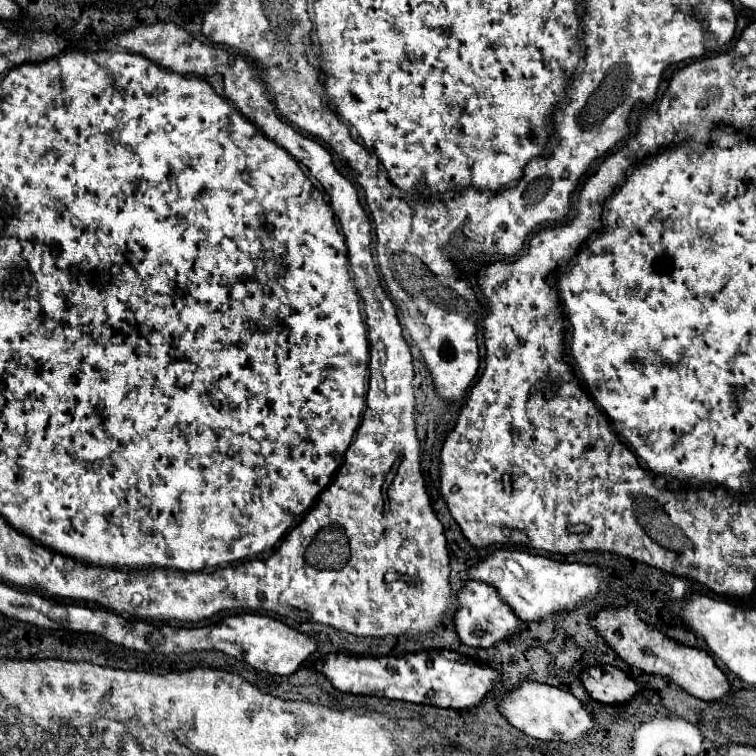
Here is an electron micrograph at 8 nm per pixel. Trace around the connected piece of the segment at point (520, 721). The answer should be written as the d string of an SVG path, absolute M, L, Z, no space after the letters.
M522 681L518 687L514 687L510 693L506 693L500 703L498 711L520 731L526 735L540 739L540 741L578 741L582 735L586 735L592 727L592 715L584 709L584 705L570 693L550 687L538 681Z

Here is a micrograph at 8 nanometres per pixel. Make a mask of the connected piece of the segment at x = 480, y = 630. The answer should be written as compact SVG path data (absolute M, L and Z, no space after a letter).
M470 579L460 589L458 609L454 613L454 629L462 643L466 643L468 647L492 647L504 637L510 637L512 633L520 631L520 623L522 621L516 617L516 613L504 601L500 601L496 589L492 589L490 585Z

